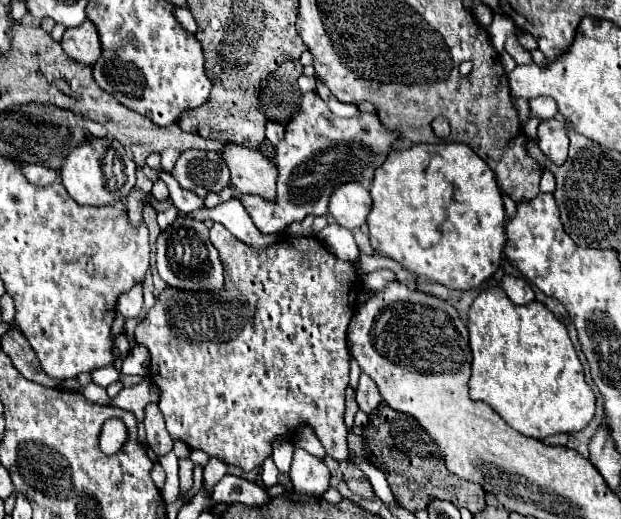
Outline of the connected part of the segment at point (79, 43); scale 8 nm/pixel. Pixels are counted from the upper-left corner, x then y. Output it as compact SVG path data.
M84 20L76 28L66 28L62 36L62 50L76 62L92 66L92 60L100 54L100 38L90 20Z

